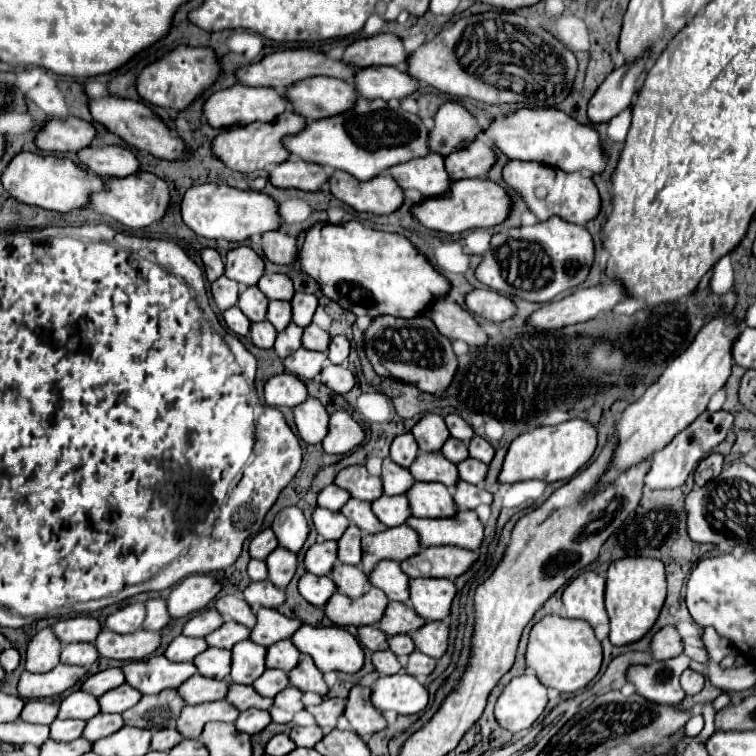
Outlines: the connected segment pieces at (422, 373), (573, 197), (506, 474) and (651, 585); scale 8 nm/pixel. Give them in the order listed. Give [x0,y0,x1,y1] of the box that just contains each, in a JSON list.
[[364,314,458,394],[502,160,600,224],[498,418,596,484],[606,558,666,646]]

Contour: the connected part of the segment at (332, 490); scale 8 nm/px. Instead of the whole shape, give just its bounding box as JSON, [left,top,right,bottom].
[318,484,350,510]

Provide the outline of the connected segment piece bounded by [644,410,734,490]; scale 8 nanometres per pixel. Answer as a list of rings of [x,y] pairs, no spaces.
[[[718,410],[718,412],[702,412],[686,430],[682,430],[666,448],[662,448],[660,452],[654,454],[652,458],[652,466],[644,476],[644,486],[650,490],[660,490],[660,488],[676,488],[682,486],[688,478],[688,474],[696,468],[696,464],[706,458],[714,446],[718,446],[724,438],[726,432],[730,430],[734,422],[734,416],[726,410]]]

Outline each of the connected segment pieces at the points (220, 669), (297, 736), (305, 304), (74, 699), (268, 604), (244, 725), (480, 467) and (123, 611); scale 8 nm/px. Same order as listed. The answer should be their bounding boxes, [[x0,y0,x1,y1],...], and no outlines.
[[194,648,230,680],[290,724,324,748],[292,292,318,328],[58,692,98,720],[244,580,284,610],[234,708,272,734],[458,458,488,484],[106,602,144,634]]

